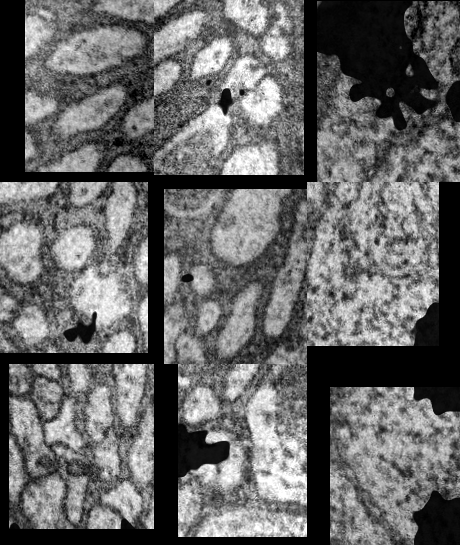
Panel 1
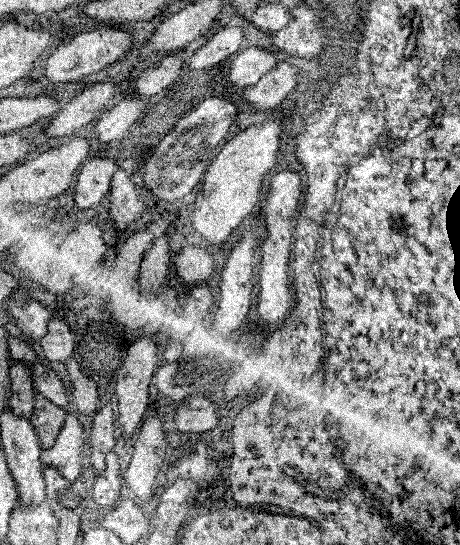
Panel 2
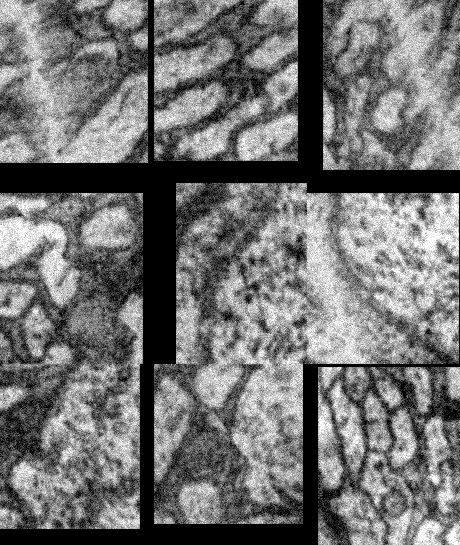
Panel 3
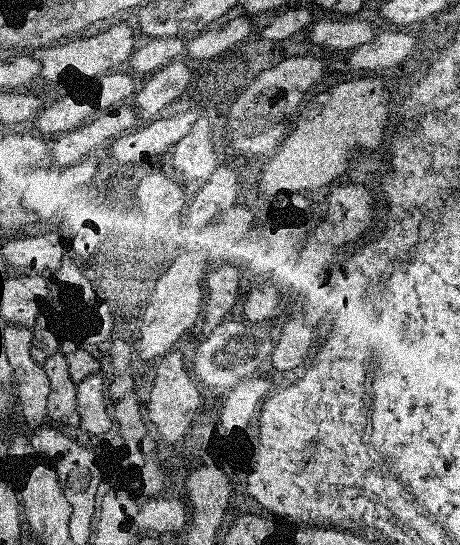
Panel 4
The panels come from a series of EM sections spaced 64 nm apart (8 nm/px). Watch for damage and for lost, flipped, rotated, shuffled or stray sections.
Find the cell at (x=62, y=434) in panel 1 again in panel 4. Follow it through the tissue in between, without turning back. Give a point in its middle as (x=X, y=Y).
(x=95, y=421)

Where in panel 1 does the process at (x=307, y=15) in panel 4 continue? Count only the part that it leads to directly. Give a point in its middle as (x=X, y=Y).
(x=211, y=59)

